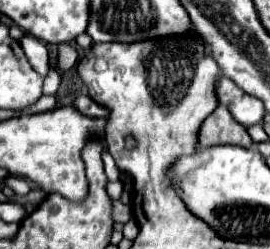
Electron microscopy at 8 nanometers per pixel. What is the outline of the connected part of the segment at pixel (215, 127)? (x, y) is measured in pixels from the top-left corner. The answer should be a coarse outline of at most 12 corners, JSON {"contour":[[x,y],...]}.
{"contour":[[219,105],[203,121],[199,149],[253,141],[247,129]]}

